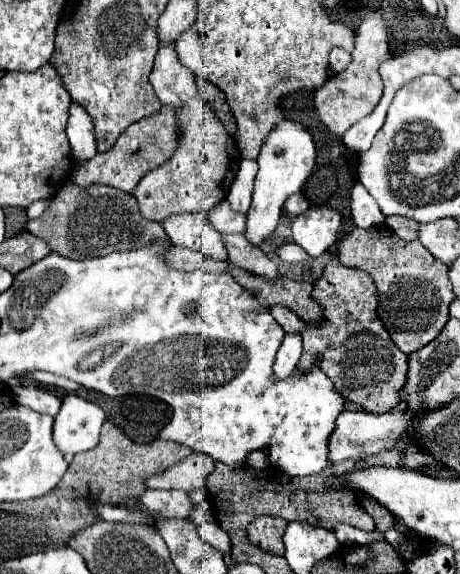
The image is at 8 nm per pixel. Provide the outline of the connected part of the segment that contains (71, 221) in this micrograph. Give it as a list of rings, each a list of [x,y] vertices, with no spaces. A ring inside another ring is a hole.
[[[65,183],[61,193],[57,193],[57,197],[47,207],[47,211],[41,217],[29,221],[27,229],[35,237],[43,239],[51,247],[51,251],[61,253],[69,259],[109,255],[113,251],[137,249],[157,239],[167,239],[161,225],[141,217],[137,201],[131,193],[123,193],[107,185],[91,185],[81,189],[73,183]]]

